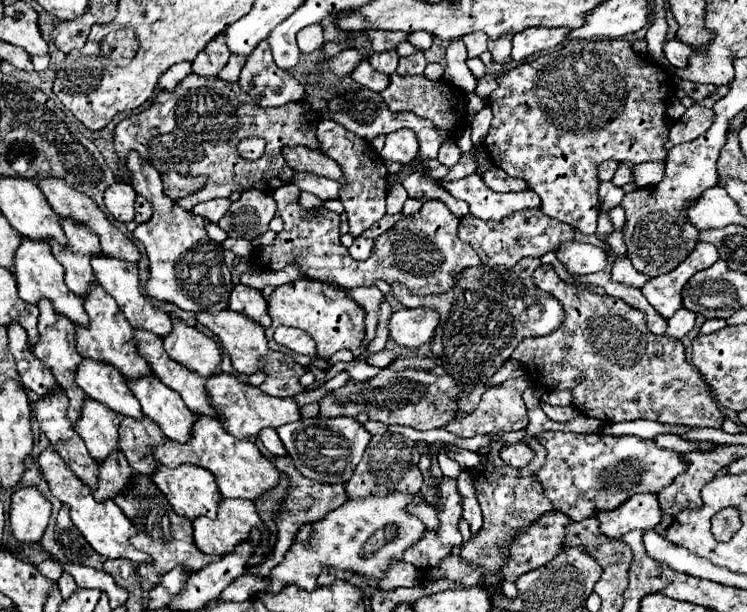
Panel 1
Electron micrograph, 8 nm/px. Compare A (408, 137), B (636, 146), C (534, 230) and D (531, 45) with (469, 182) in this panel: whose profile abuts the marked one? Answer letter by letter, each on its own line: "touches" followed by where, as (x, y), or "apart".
A: apart
B: touches (538, 196)
C: touches (505, 217)
D: apart

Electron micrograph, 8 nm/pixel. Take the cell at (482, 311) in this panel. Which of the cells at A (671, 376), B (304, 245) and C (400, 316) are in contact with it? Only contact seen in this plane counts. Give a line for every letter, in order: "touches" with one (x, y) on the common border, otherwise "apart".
A: touches (550, 295)
B: touches (434, 294)
C: touches (428, 308)

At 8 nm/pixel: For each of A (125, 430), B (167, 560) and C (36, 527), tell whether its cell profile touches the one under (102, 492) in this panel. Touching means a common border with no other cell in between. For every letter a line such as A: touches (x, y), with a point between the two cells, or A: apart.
A: touches (126, 460)
B: touches (125, 487)
C: apart

